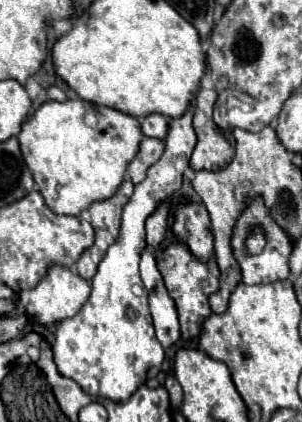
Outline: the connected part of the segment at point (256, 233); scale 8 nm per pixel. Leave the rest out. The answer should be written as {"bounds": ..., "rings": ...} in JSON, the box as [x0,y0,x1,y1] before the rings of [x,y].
{"bounds":[245,226,267,254],"rings":[[[251,226],[251,234],[247,236],[247,242],[245,242],[247,254],[259,254],[265,244],[267,244],[267,234],[263,234],[263,228]]]}

